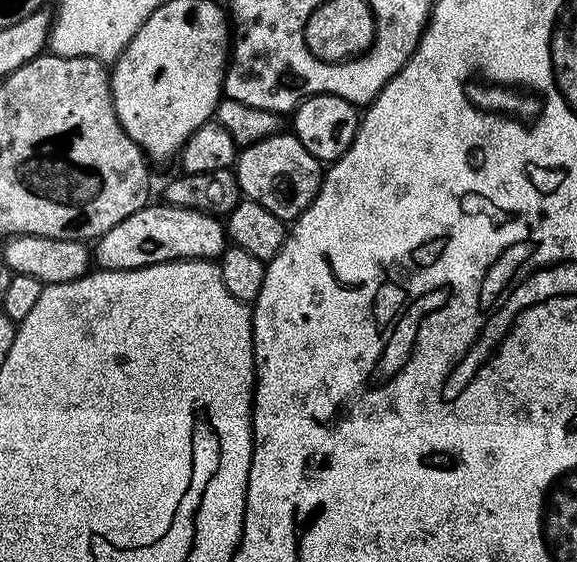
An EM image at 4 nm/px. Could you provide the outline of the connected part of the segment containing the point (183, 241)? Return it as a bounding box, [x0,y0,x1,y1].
[93,202,227,270]

